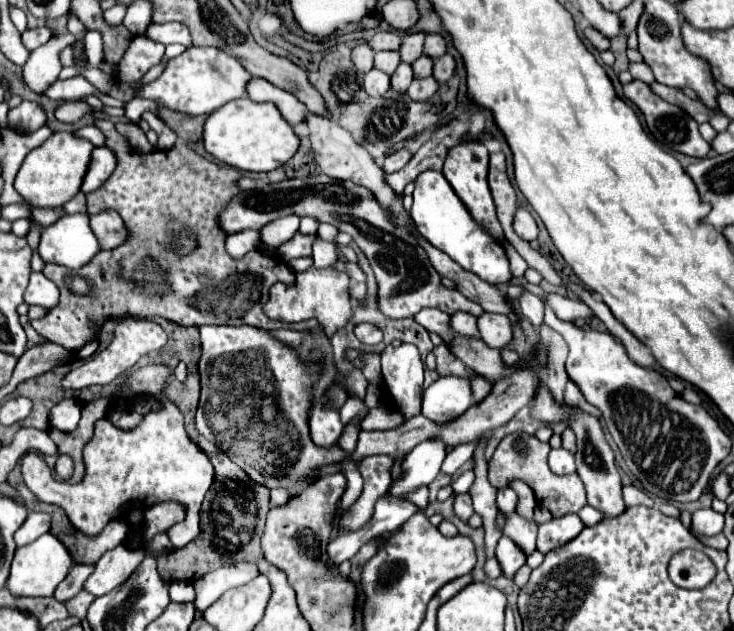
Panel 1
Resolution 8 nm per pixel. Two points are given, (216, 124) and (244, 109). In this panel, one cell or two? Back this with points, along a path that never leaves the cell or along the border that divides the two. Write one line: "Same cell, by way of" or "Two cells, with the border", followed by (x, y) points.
Same cell, by way of (231, 120)

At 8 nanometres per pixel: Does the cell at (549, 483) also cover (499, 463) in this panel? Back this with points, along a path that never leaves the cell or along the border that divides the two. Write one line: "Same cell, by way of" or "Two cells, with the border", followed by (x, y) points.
Same cell, by way of (525, 474)

